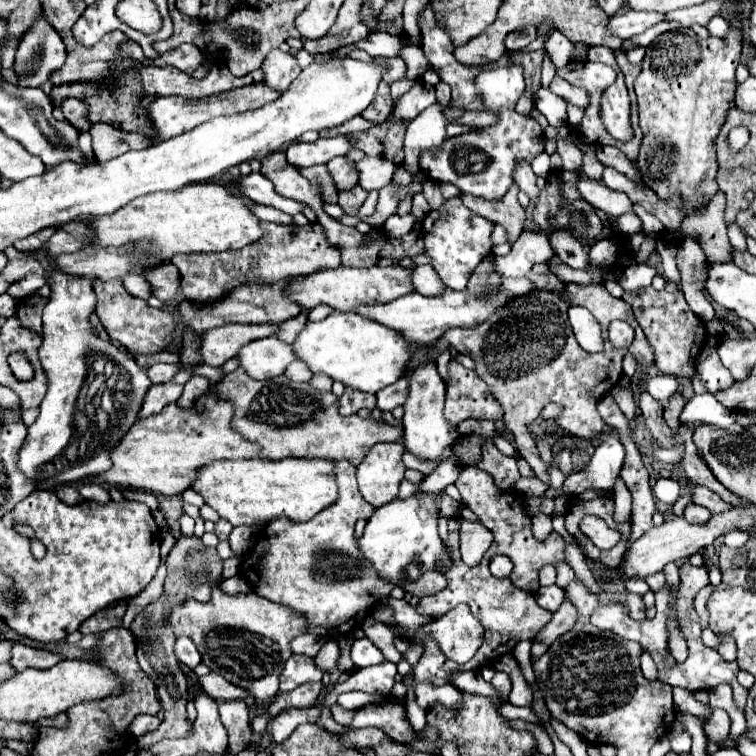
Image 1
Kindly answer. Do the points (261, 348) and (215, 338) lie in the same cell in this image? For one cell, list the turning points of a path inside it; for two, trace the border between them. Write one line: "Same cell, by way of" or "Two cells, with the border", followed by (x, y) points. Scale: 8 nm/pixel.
Two cells, with the border (238, 356), (238, 353), (246, 345), (248, 345), (248, 343), (256, 341), (256, 339), (265, 339), (266, 337), (276, 336)

